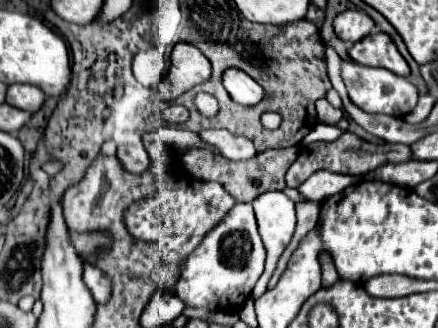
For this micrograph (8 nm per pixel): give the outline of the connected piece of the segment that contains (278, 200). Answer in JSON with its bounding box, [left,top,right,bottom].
[253,192,297,294]

